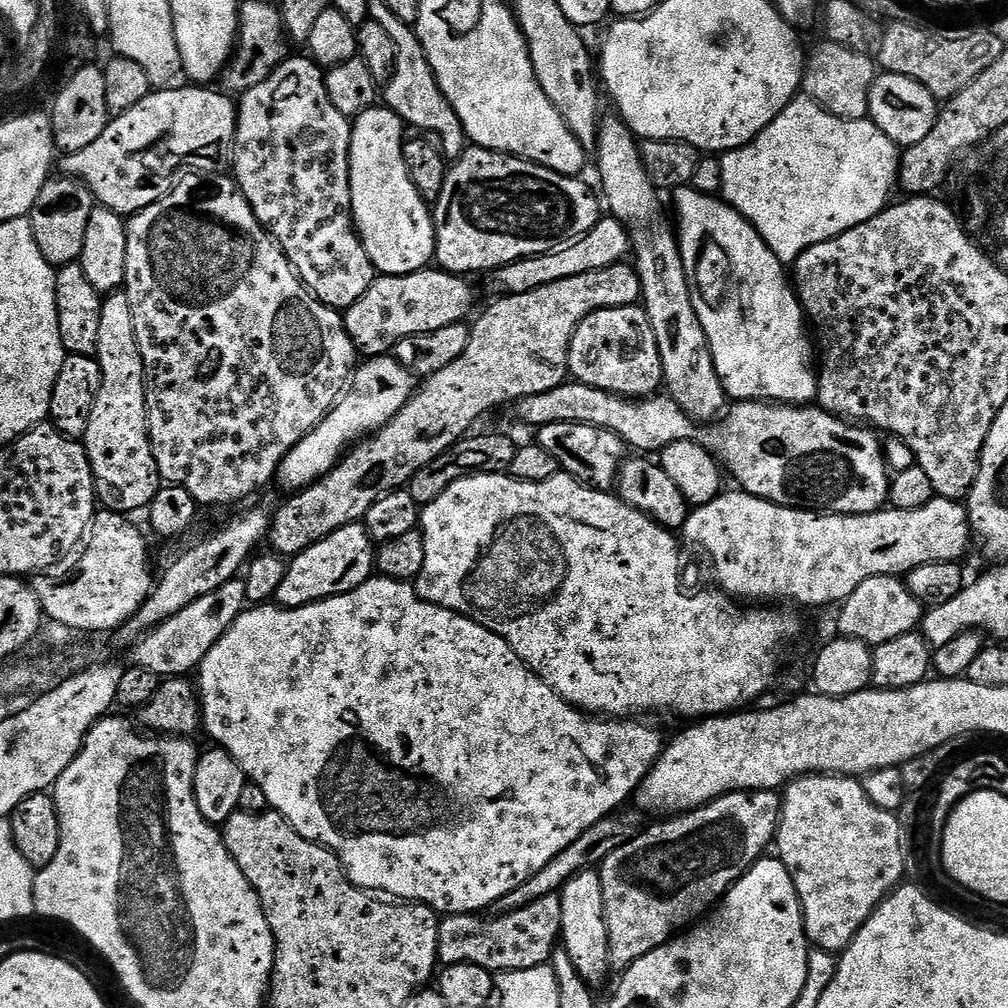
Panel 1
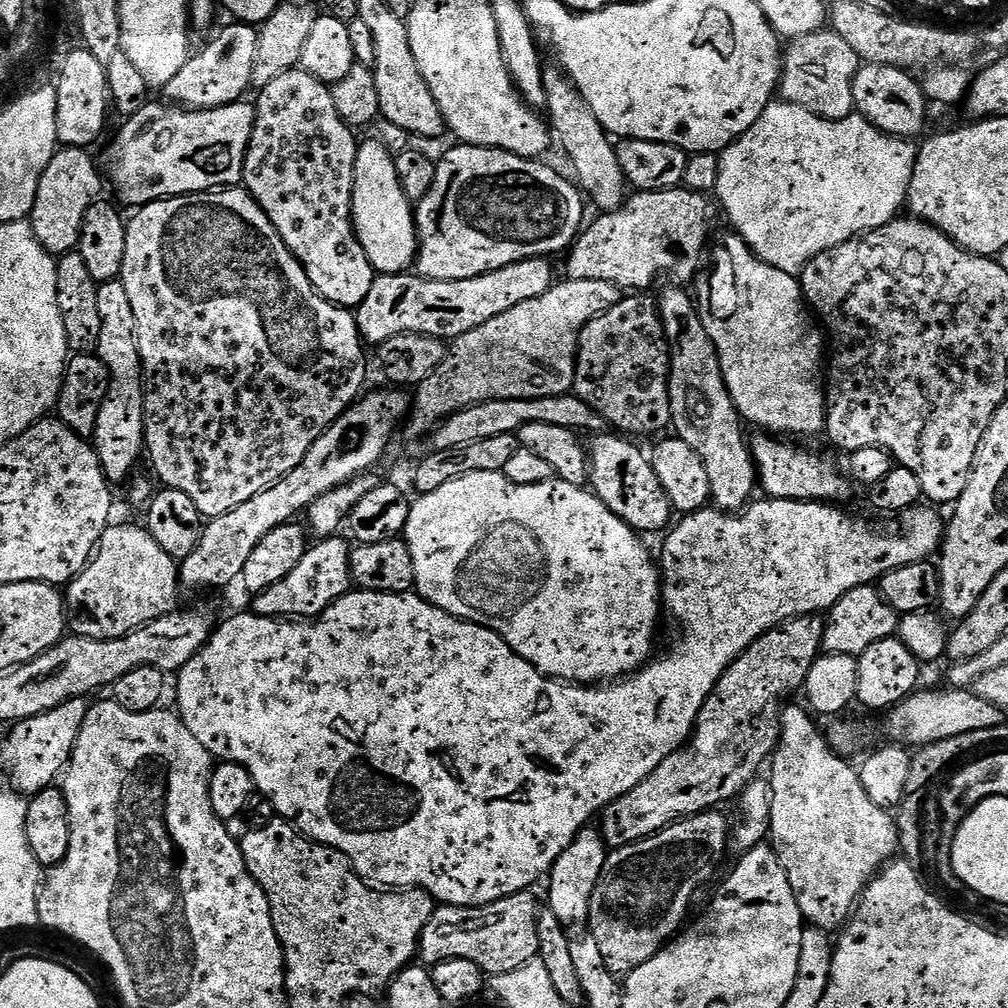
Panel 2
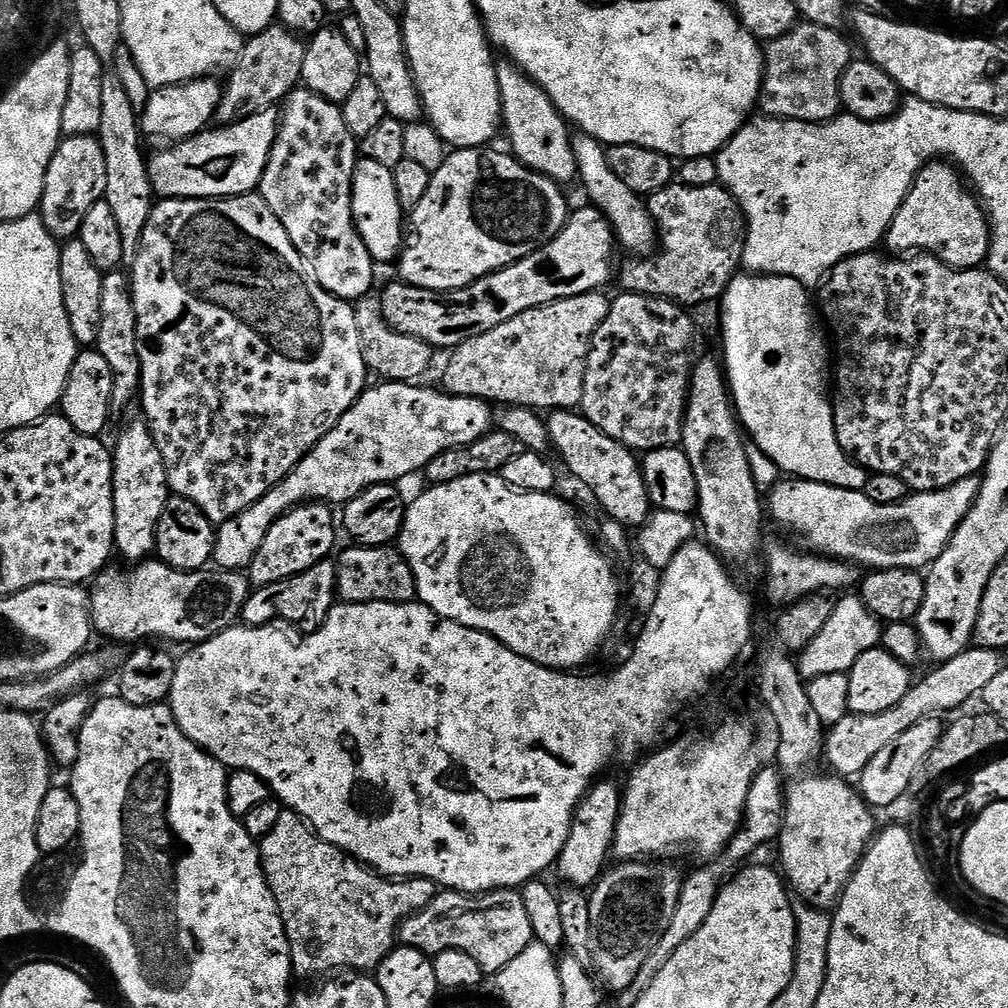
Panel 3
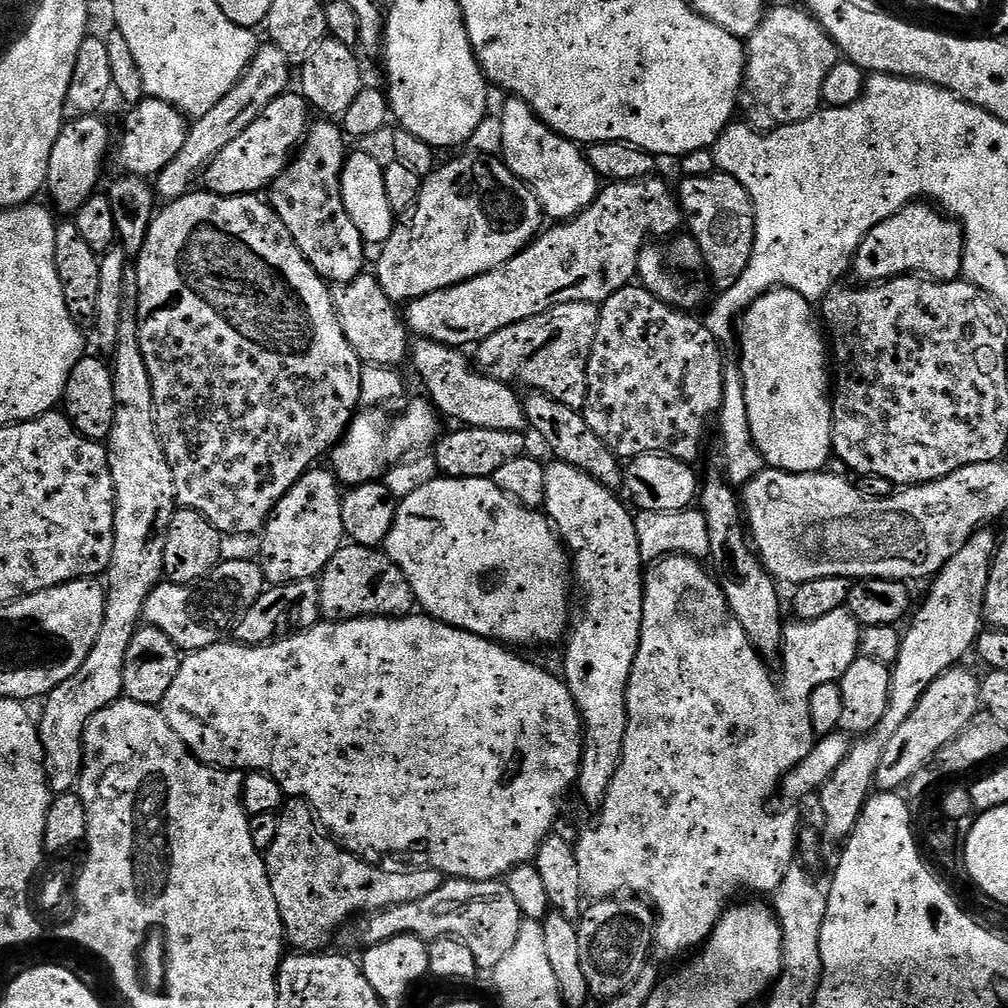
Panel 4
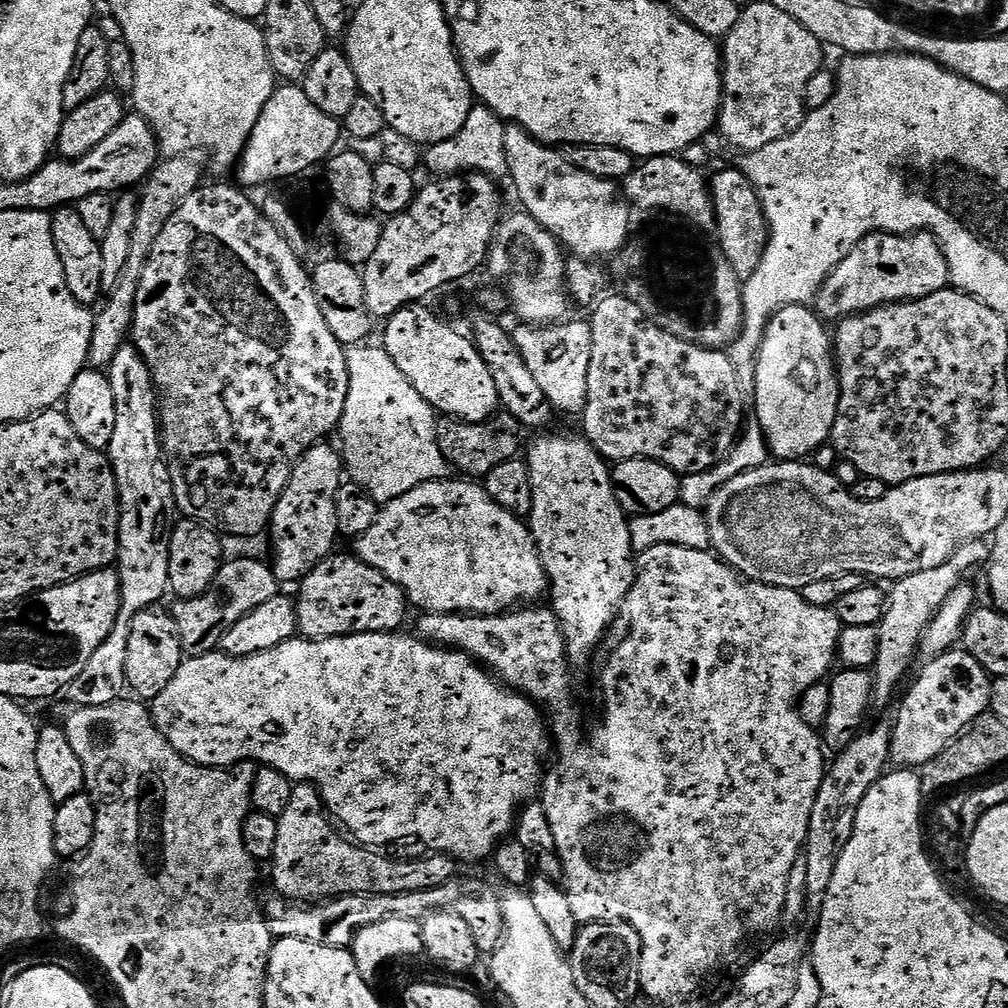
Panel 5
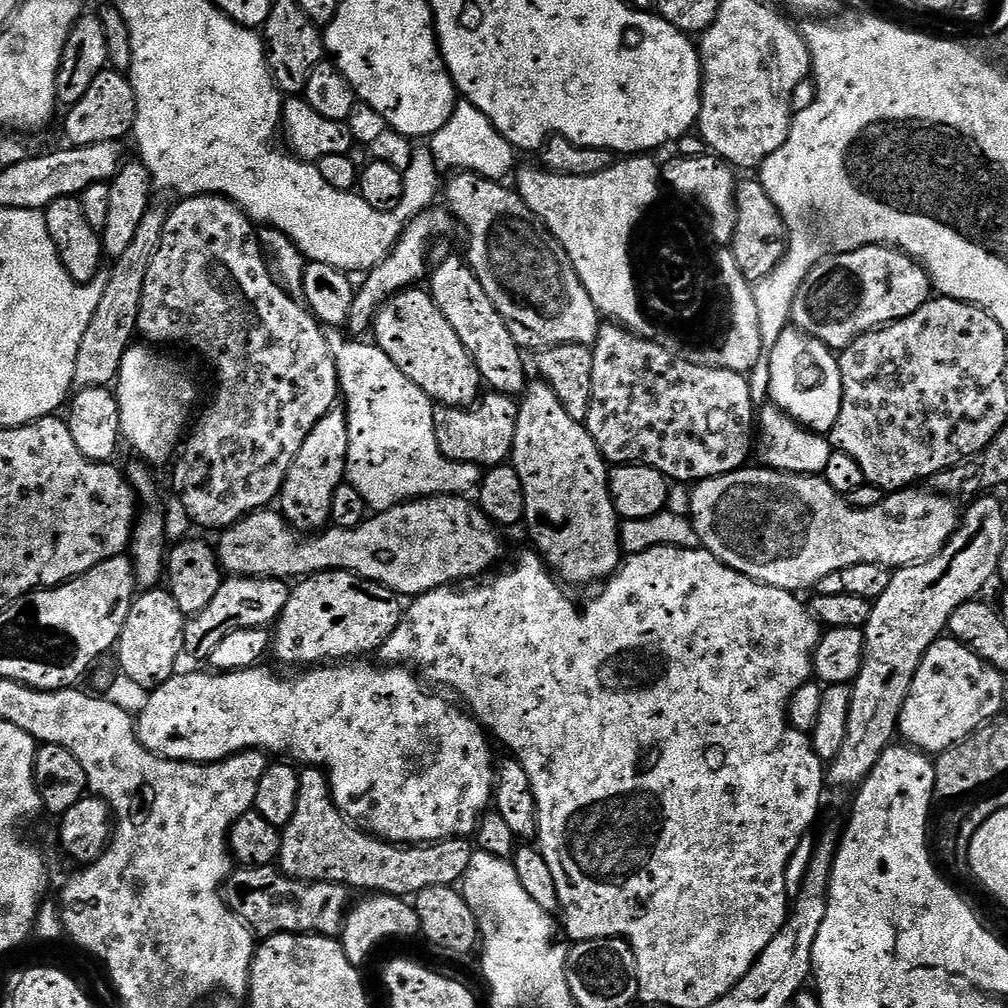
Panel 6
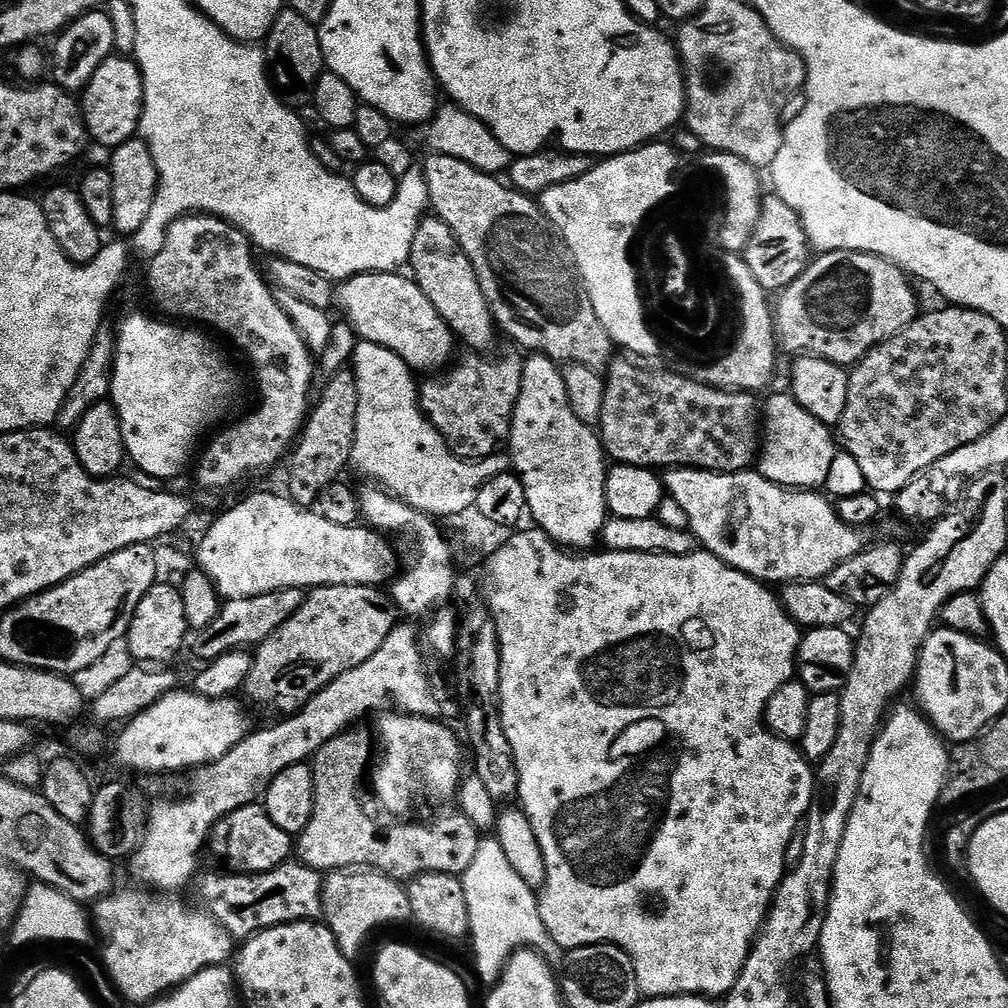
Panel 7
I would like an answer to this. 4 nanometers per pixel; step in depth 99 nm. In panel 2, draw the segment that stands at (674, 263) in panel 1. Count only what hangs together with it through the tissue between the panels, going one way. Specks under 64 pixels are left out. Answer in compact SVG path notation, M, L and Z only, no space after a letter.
M671 287L658 296L662 326L666 330L668 349L672 351L672 365L668 379L670 414L672 415L671 427L676 428L675 435L678 439L686 442L686 446L690 446L694 450L694 454L698 454L698 458L702 458L702 466L706 466L706 474L710 477L711 503L722 512L736 514L748 507L753 499L752 491L757 491L756 462L752 458L749 441L747 439L744 441L745 425L742 423L739 410L730 398L730 390L724 381L718 350L714 346L710 334L706 334L701 313L698 308L696 312L695 302L684 293L683 287Z

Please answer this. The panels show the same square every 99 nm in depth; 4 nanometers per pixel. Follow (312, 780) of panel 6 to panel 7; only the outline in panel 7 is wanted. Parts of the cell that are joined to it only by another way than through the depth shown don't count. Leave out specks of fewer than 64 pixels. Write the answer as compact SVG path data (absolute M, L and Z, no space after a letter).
M345 730L340 735L335 736L330 742L326 742L326 746L322 746L322 750L318 750L315 756L310 761L310 767L312 770L312 777L314 778L314 814L310 814L310 822L306 826L306 830L302 830L298 839L294 844L294 852L298 857L299 863L310 866L315 872L321 874L327 874L330 872L338 872L341 870L375 870L378 872L385 872L390 878L401 882L407 882L415 878L415 876L421 876L427 872L433 872L434 874L450 874L451 876L463 877L466 870L470 870L471 864L474 862L474 858L478 855L478 846L482 839L482 834L474 826L474 822L470 822L470 818L466 818L464 813L459 810L453 810L448 812L445 816L436 816L433 820L428 820L425 824L404 824L408 822L392 822L396 824L379 824L372 816L367 816L366 813L360 809L360 800L356 797L356 791L360 788L360 779L363 778L363 768L368 764L368 744L364 741L364 736L357 730Z

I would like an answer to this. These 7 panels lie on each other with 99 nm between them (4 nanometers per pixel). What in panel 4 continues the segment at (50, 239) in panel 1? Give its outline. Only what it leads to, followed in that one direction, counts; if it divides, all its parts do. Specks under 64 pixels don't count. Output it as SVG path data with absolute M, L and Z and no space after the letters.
M99 115L79 116L76 120L68 120L60 131L60 137L54 142L54 150L50 150L50 166L48 167L47 195L52 195L56 203L57 213L65 212L65 217L75 217L90 197L97 195L100 175L104 172L104 159L108 156L108 124L100 120Z

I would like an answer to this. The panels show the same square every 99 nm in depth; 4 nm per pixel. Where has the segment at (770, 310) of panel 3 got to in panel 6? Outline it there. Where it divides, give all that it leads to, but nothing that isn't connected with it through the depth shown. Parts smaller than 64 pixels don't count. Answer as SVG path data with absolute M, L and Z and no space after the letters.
M790 326L767 353L766 363L771 371L768 387L771 403L805 428L815 433L831 433L834 422L838 422L838 414L842 406L842 374L837 353L827 348L822 341L808 336L795 326Z

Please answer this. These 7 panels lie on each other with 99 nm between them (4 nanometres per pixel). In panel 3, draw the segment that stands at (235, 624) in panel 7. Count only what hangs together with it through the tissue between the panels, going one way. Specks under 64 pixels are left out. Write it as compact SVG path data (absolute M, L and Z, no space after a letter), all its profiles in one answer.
M149 558L129 568L132 568L129 572L123 572L120 568L109 566L90 584L93 629L112 640L148 642L151 636L157 636L160 642L177 640L183 646L195 646L233 627L241 619L244 603L250 595L247 575L234 568L216 566L211 570L180 572L163 564L159 558Z

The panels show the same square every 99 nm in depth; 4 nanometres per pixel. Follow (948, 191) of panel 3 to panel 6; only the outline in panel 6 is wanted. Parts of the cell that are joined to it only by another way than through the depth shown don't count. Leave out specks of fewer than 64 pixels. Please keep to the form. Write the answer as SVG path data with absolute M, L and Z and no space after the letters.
M871 244L865 248L859 248L853 252L837 252L835 256L825 256L823 260L819 260L810 270L810 274L806 274L806 278L802 282L802 286L798 290L798 294L792 303L791 323L800 331L808 336L812 336L816 340L822 341L827 348L833 350L842 350L846 346L850 346L864 332L873 332L876 328L883 328L886 324L892 324L896 320L906 318L910 314L914 314L914 310L918 310L927 300L933 299L934 289L932 287L932 279L928 277L928 269L915 260L914 257L908 255L907 252L901 252L900 249L883 244Z

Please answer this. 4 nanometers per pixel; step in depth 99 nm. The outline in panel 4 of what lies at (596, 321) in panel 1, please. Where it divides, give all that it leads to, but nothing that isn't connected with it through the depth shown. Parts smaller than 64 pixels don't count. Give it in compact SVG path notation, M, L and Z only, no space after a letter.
M629 286L618 290L618 294L611 296L600 305L600 321L598 322L598 334L594 334L594 346L590 350L590 362L588 363L588 400L582 409L586 422L602 442L621 461L627 462L635 456L642 454L658 454L673 456L679 460L696 462L700 451L704 448L704 439L708 436L708 419L719 417L722 406L722 394L724 393L724 379L722 378L722 366L726 359L722 354L722 345L716 341L714 334L704 325L703 319L695 320L692 314L681 311L660 299L653 291L644 286Z

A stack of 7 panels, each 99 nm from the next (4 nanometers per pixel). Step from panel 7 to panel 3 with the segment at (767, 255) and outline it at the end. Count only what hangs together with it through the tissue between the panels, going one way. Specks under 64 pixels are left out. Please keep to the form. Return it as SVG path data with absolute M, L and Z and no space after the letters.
M673 182L647 197L646 203L648 212L656 223L658 251L647 258L632 258L634 260L630 261L621 272L619 269L618 280L620 276L621 289L624 292L637 292L643 296L661 296L663 300L689 306L688 304L706 303L708 296L700 291L712 284L712 292L716 298L723 297L728 283L743 265L744 247L748 237L748 223L744 221L744 212L738 201L719 182L708 186L690 186Z

